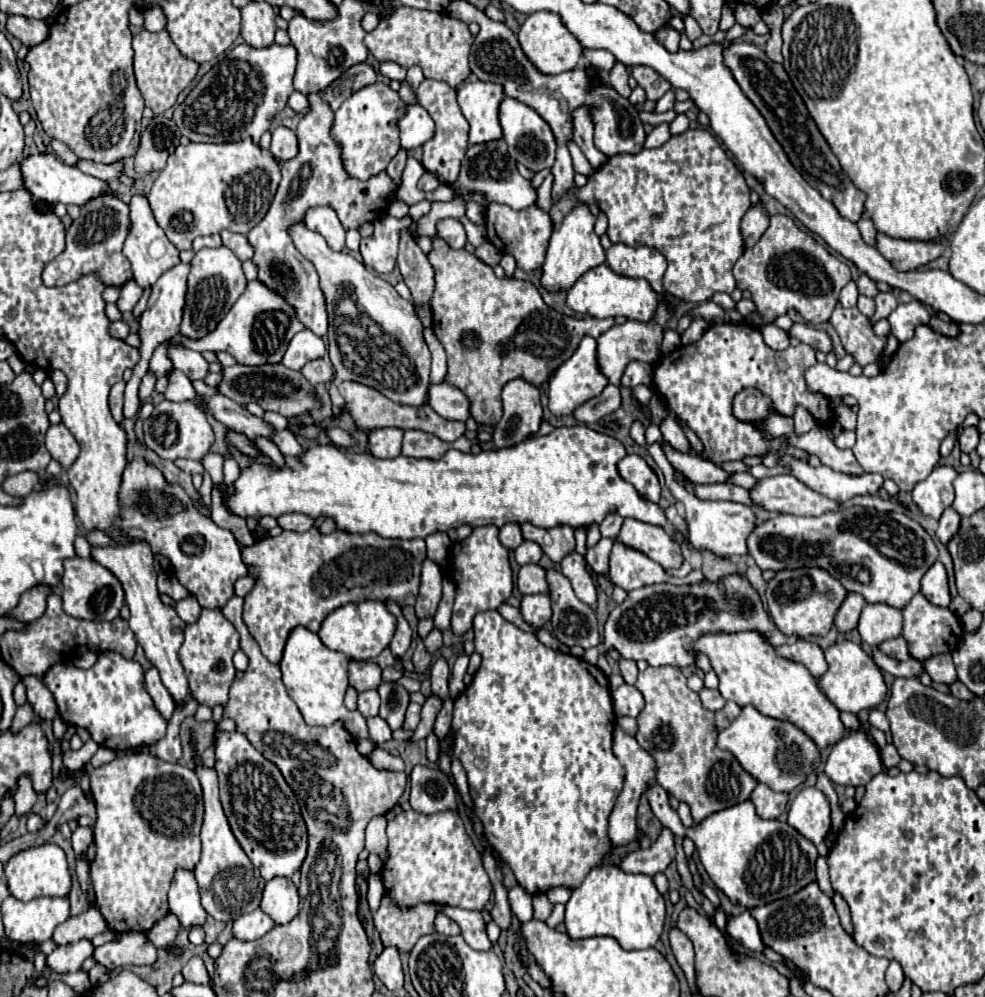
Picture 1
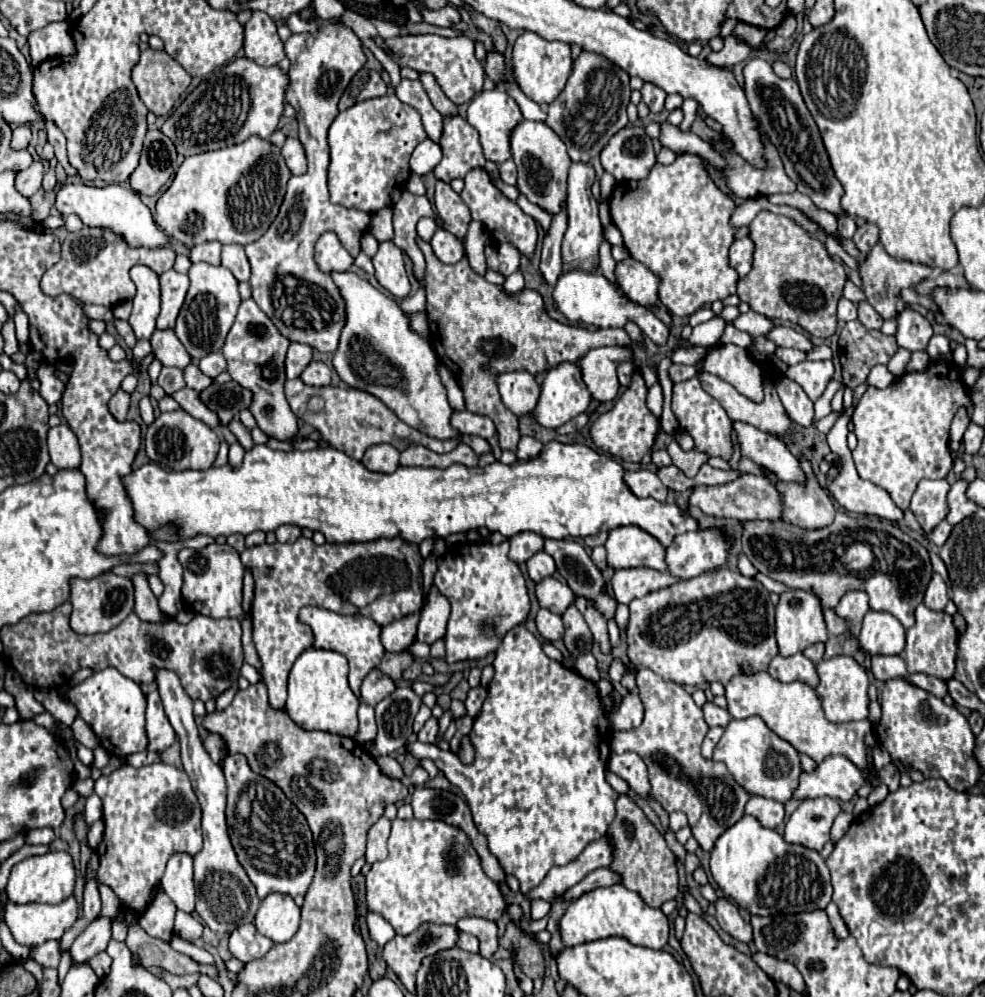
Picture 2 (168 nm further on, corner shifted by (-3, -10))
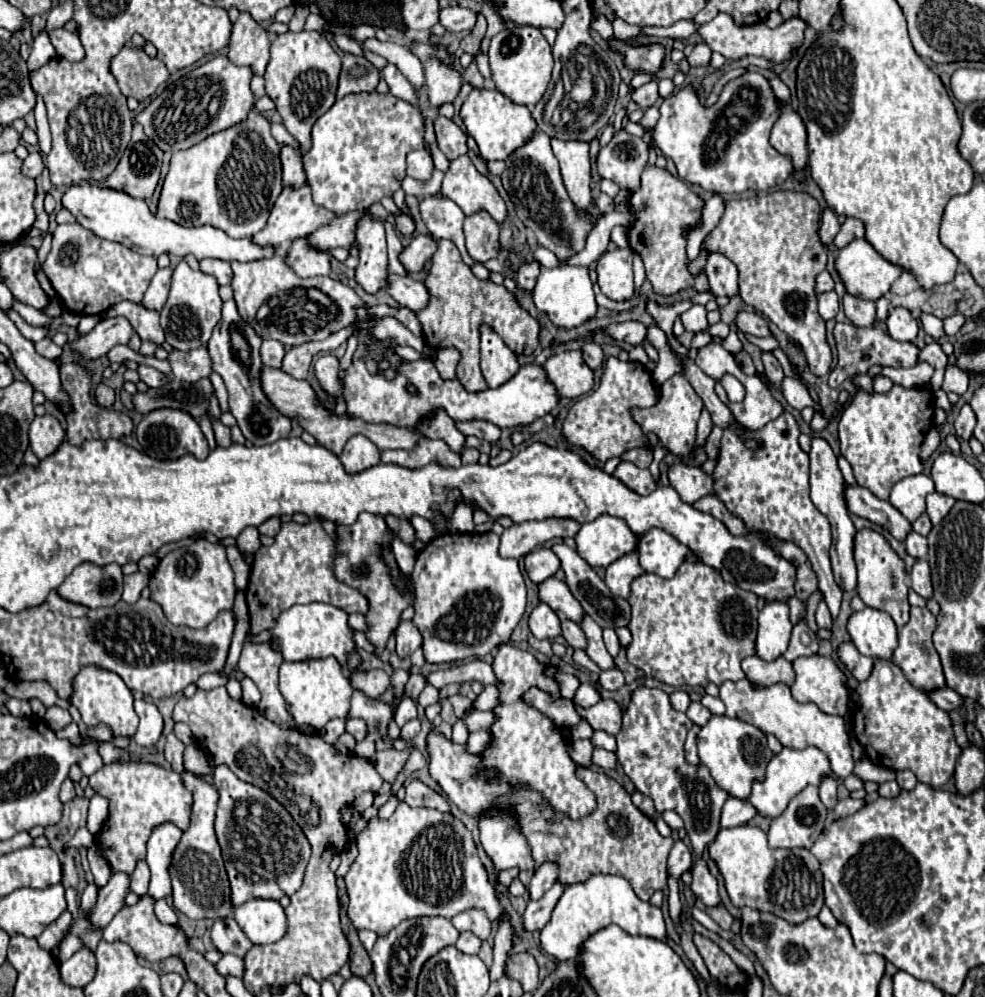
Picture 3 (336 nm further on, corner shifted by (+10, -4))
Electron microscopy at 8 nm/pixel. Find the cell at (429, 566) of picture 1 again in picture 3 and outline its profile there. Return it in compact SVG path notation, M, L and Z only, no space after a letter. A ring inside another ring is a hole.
M401 621L401 625L395 631L395 639L397 639L397 655L399 655L399 659L409 657L423 643L423 637L421 637L419 629L411 621Z

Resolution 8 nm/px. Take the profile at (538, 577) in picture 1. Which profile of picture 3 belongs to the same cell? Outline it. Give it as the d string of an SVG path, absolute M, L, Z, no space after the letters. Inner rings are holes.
M555 577L539 585L539 599L547 603L559 615L561 621L569 619L581 623L581 617L585 617L581 603L573 597L573 593L569 593L569 587L563 581L557 581Z

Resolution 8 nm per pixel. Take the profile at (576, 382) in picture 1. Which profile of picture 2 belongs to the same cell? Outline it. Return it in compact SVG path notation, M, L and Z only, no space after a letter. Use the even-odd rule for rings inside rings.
M560 363L546 373L534 415L540 425L558 429L566 421L584 413L590 401L590 391L586 391L586 383L582 383L582 371L578 371L578 365Z

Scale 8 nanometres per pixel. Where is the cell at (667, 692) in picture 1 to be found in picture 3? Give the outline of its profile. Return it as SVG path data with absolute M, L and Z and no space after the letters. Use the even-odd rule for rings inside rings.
M639 687L633 693L631 705L623 715L623 727L617 735L617 759L623 771L633 781L633 785L643 795L653 799L657 813L675 809L685 821L687 835L691 835L691 849L697 855L691 867L691 875L693 875L691 891L707 907L713 907L721 903L721 897L717 891L717 879L709 873L709 867L701 859L701 855L705 847L719 833L719 813L729 795L717 787L717 783L713 781L705 765L697 765L697 767L687 765L683 743L691 725L693 723L685 713L679 713L671 707L667 693L663 693L661 689Z

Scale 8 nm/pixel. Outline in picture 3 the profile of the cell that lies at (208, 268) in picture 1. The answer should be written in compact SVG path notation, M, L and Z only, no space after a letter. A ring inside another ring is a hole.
M181 261L173 271L171 281L171 293L169 301L165 303L161 311L161 327L165 331L165 341L179 349L189 351L197 347L205 347L215 325L221 319L221 297L219 297L219 285L211 275L205 275L201 271L193 271L185 261Z

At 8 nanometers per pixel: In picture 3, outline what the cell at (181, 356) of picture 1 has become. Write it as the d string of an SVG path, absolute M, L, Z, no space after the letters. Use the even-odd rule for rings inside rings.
M121 301L115 307L111 307L107 313L101 313L101 317L109 317L111 315L123 315L131 327L135 327L135 333L143 339L143 341L153 341L157 345L161 345L165 341L163 337L163 329L159 325L159 313L153 309L145 309L141 303L133 303L133 301Z

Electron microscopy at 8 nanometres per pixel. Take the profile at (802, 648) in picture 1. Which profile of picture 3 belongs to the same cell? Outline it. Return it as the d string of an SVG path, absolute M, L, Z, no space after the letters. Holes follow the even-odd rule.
M753 655L753 657L745 657L745 661L741 661L741 667L743 667L745 677L753 685L753 689L757 689L757 687L771 687L775 683L793 685L793 681L795 681L793 667L783 657L779 657L773 663L767 663L767 661L759 659L757 655Z

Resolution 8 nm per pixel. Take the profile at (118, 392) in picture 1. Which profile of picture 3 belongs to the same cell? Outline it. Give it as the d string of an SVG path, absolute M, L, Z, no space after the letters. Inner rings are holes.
M99 383L95 389L95 399L101 407L111 407L115 401L115 391L111 387L107 387L105 383Z

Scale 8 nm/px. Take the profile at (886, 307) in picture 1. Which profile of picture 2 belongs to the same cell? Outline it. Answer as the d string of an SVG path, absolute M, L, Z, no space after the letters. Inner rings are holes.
M878 243L866 257L866 263L860 265L860 275L862 275L862 289L868 297L868 303L882 315L882 319L892 319L898 317L904 311L904 303L898 297L898 291L904 287L912 287L916 283L920 283L922 279L926 279L932 273L932 267L922 265L922 263L912 263L912 261L898 261L892 255L886 253L886 249Z

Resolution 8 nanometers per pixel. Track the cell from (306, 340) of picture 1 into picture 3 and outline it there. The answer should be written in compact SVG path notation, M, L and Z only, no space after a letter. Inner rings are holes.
M267 339L267 341L261 343L261 359L263 359L263 365L269 365L269 367L279 369L283 357L285 357L285 347L279 341Z

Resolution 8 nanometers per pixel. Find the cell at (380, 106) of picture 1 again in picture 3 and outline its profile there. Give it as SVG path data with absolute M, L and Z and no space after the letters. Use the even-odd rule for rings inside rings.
M359 93L337 99L335 105L313 125L313 145L303 155L307 183L311 187L313 201L337 215L353 209L369 209L383 197L393 195L401 187L401 181L405 177L405 155L409 151L425 147L425 121L421 111L415 105L409 105L407 101L401 101L393 95L385 95L383 101L379 101L379 97L381 95L377 93Z

